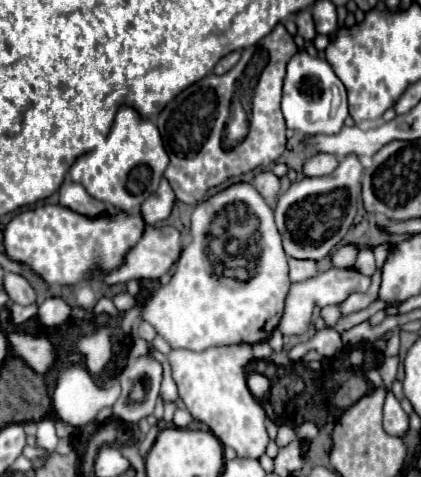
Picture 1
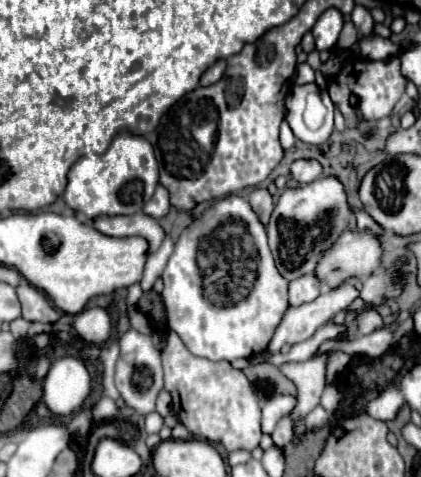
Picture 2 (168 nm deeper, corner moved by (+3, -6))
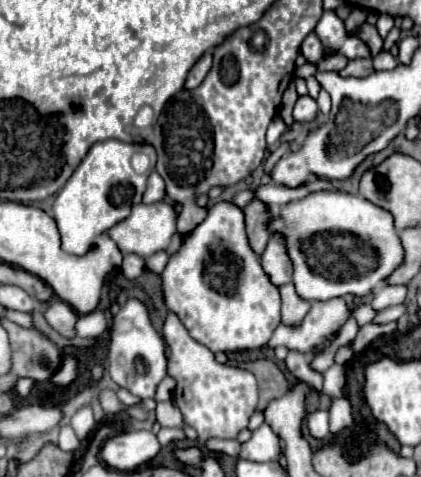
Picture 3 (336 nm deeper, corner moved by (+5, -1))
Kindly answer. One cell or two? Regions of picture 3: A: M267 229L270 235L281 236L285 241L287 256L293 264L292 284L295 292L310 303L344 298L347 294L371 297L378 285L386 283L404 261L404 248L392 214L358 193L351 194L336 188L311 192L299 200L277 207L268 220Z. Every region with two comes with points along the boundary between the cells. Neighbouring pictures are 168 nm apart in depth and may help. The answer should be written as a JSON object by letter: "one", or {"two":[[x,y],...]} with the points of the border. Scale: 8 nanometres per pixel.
{"A":"one"}

